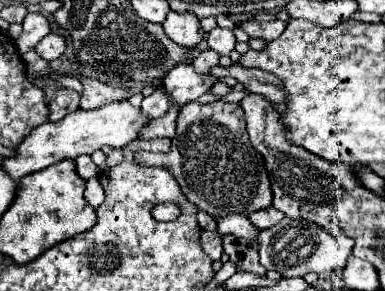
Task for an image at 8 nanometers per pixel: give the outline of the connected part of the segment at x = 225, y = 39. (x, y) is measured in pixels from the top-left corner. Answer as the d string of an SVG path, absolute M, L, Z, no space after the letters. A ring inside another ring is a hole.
M216 26L210 34L208 34L208 44L212 50L216 50L218 54L230 54L234 50L234 44L236 44L236 38L232 34L232 30L226 30L226 28L220 28Z

